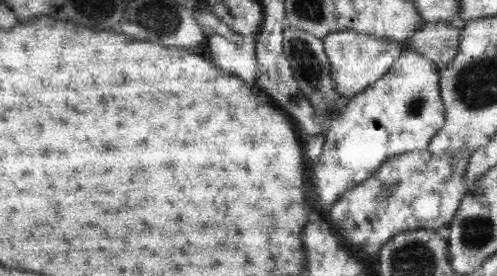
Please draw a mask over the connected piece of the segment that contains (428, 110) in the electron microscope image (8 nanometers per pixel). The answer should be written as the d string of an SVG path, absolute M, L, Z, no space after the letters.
M405 47L400 56L392 63L390 70L371 84L366 90L347 99L345 108L336 116L327 129L323 151L317 165L312 167L312 192L320 208L330 208L346 192L366 180L390 158L404 152L427 150L434 134L445 122L444 103L438 86L438 65L416 52L412 47Z

